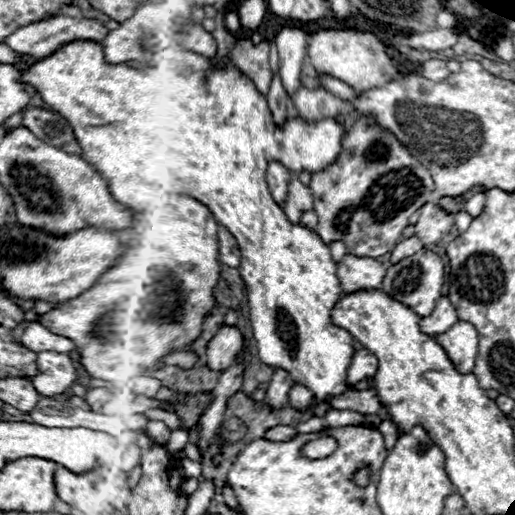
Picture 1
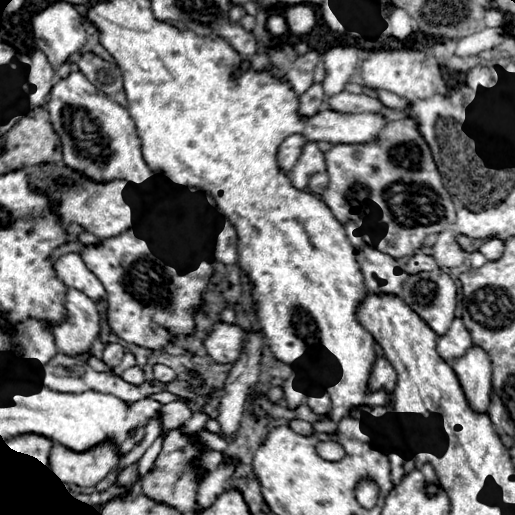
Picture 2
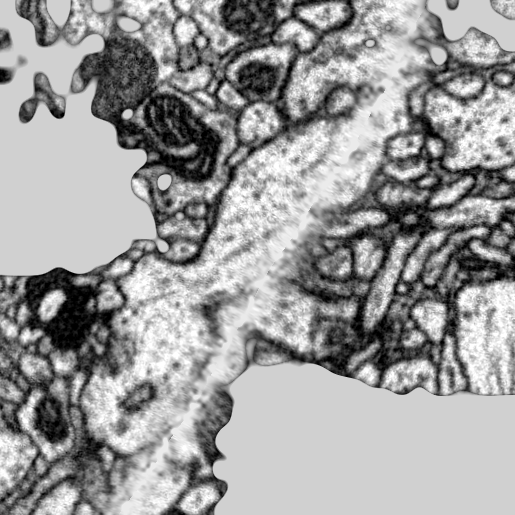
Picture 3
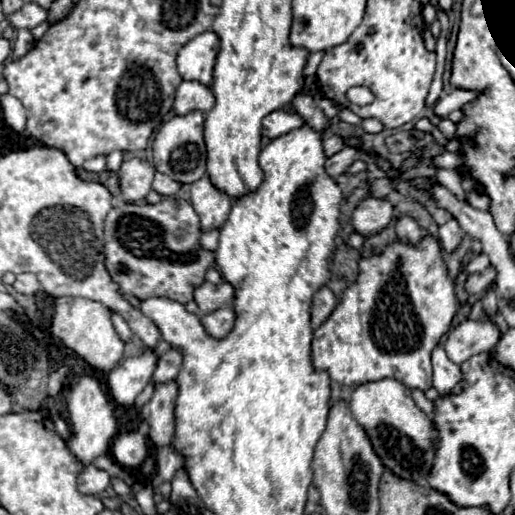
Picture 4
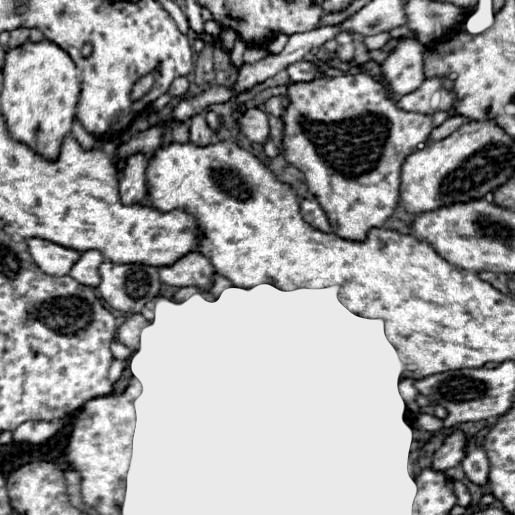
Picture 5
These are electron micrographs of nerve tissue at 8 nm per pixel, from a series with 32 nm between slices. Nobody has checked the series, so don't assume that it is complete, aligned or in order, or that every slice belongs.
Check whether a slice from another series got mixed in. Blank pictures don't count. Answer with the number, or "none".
none

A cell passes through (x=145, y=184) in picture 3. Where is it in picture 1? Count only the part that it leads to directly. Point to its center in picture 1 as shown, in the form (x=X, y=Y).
(x=180, y=128)

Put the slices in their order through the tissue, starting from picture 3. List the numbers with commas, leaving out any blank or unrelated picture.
3, 2, 1, 4, 5

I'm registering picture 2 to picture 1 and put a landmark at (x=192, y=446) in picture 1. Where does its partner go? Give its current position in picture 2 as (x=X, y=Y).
(x=218, y=423)

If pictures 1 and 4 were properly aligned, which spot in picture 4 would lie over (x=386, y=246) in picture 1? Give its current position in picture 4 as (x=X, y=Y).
(x=176, y=202)

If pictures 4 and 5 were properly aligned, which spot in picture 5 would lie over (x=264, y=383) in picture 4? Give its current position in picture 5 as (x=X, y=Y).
(x=363, y=288)

